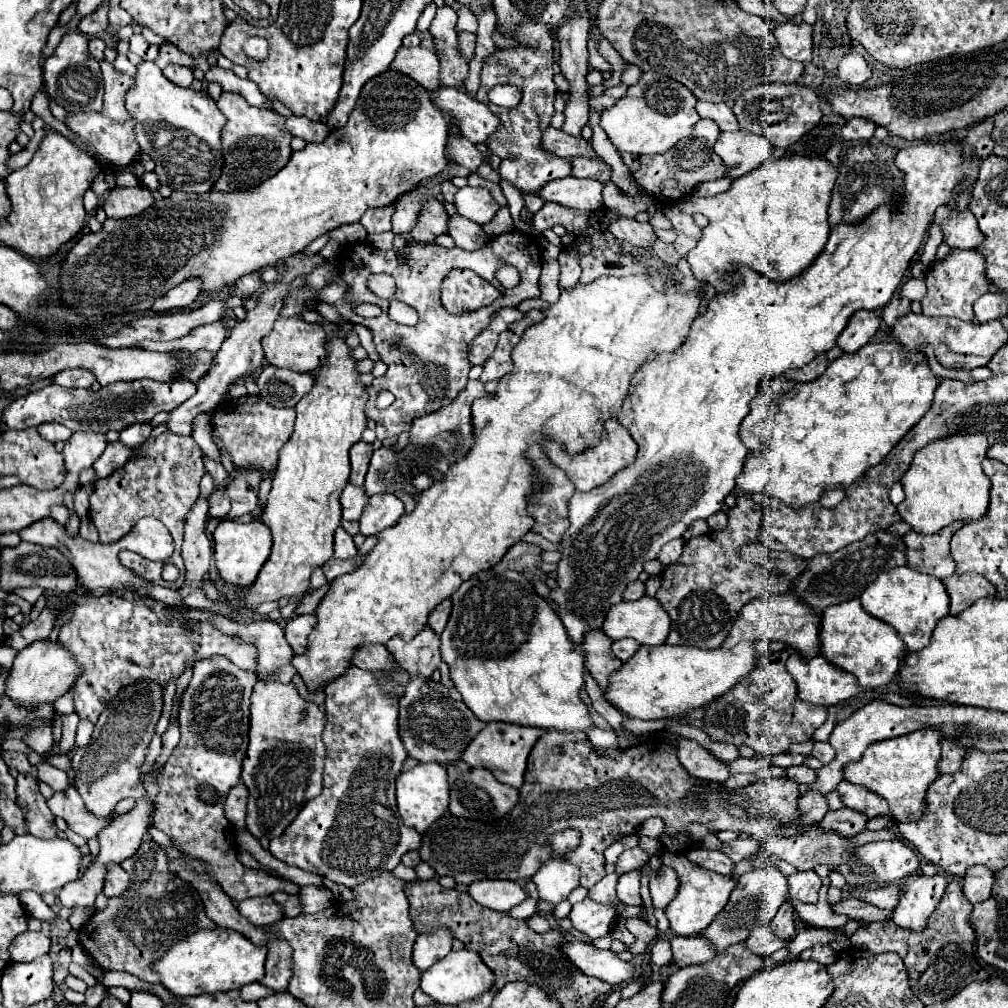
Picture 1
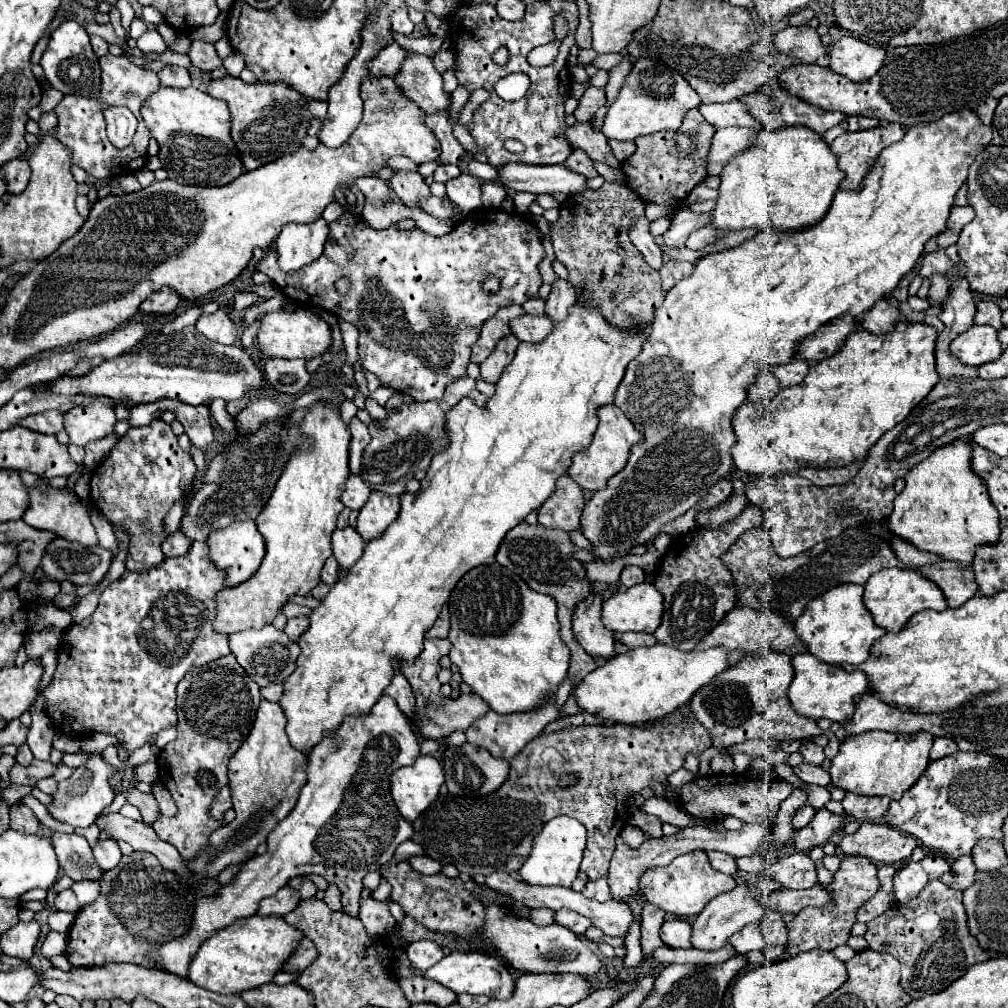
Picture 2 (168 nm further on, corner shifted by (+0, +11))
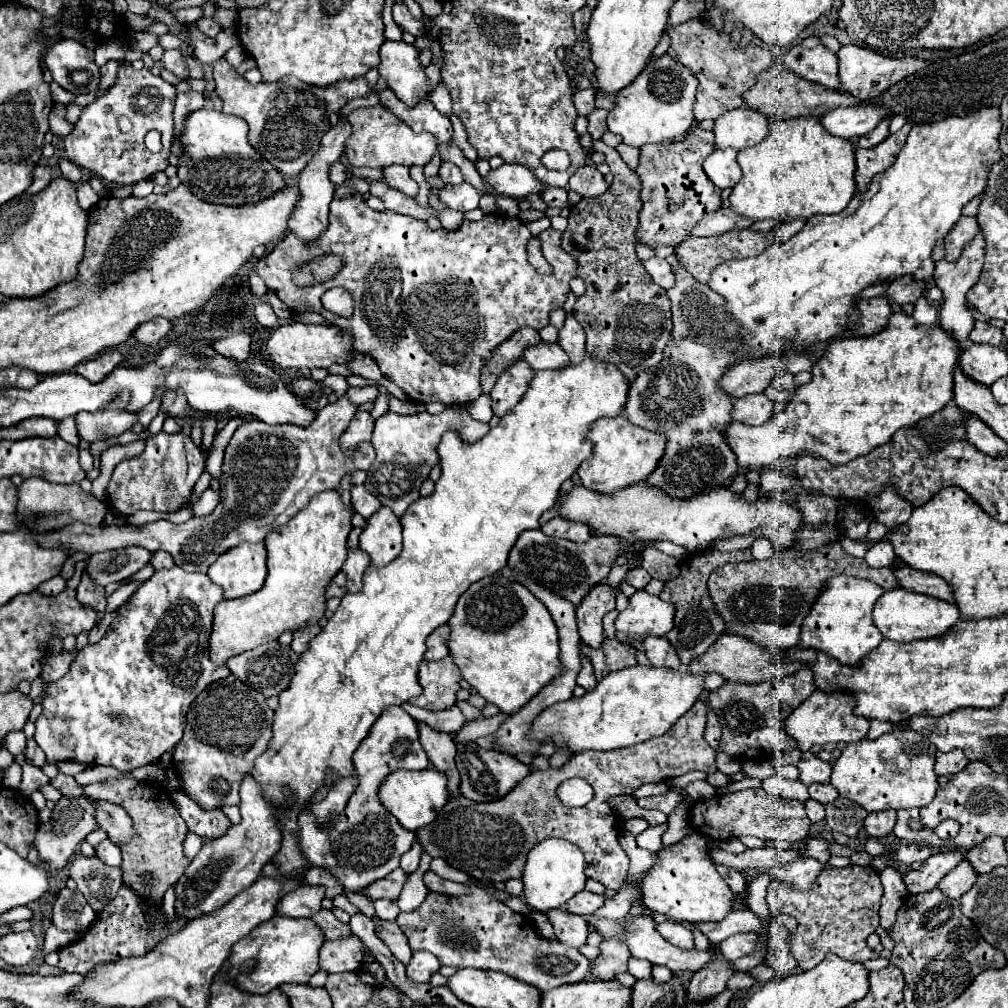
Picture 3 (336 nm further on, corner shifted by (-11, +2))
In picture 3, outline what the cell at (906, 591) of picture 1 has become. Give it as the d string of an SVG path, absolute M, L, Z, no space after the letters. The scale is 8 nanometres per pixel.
M895 588L891 592L885 592L875 608L873 608L873 620L883 638L893 642L911 642L911 640L925 640L941 636L959 620L959 608L951 602L943 602L939 598L927 598L925 594L907 592L903 588Z

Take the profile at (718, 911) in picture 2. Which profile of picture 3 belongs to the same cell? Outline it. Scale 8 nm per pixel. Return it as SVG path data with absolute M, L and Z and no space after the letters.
M713 948L713 962L695 972L691 982L689 982L689 988L687 988L687 998L689 1002L693 1004L699 1004L701 1002L707 1002L711 998L715 998L717 994L721 994L725 990L725 982L731 978L731 968L729 968L729 962L721 956L719 948Z

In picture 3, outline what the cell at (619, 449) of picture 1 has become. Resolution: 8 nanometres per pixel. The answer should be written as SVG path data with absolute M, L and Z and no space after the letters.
M601 418L591 424L591 430L587 434L587 440L593 442L593 454L589 460L585 460L577 474L581 478L581 484L597 490L601 494L613 494L615 490L623 486L631 486L635 482L643 482L651 470L659 464L659 458L665 450L665 436L659 432L647 432L635 424L631 424L627 418Z

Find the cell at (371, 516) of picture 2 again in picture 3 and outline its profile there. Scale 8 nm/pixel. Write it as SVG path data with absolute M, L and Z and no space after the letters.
M379 508L359 536L359 548L369 554L371 566L379 568L401 552L401 522L389 508Z

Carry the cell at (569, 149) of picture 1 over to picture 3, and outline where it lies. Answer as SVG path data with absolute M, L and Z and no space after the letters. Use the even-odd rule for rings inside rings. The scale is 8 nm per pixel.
M601 140L593 142L593 150L605 154L613 184L603 196L582 198L571 208L561 248L579 260L579 278L583 278L587 286L573 310L575 320L583 326L587 336L587 354L613 364L625 374L627 382L633 382L643 370L663 360L663 350L671 338L671 302L667 292L653 282L635 254L635 228L641 210L641 184L637 174L621 160L615 148L609 148ZM647 304L653 308L633 308Z

